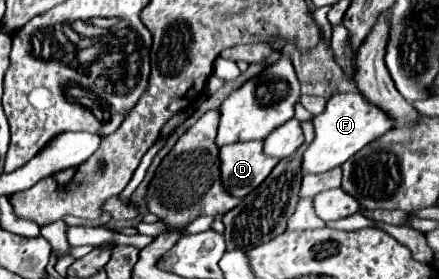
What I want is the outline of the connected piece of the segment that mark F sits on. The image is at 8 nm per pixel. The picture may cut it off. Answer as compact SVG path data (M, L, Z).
M346 93L344 95L334 95L328 99L326 109L312 119L314 123L314 139L308 145L308 149L302 155L302 173L326 173L334 167L340 167L346 163L354 153L358 153L362 147L390 131L392 119L368 103L362 95L356 93Z

